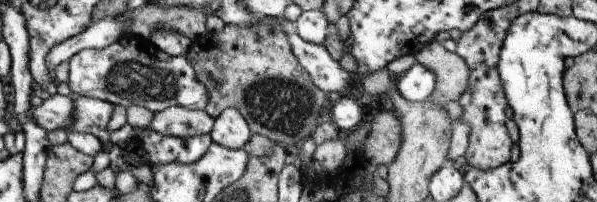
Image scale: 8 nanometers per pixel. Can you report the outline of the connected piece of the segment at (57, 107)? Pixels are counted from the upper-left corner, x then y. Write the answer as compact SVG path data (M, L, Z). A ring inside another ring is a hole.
M43 95L42 105L33 108L33 115L47 131L67 130L73 123L74 99L72 96Z

